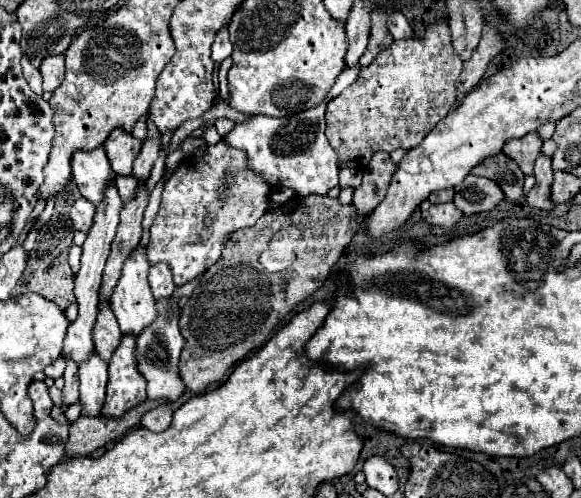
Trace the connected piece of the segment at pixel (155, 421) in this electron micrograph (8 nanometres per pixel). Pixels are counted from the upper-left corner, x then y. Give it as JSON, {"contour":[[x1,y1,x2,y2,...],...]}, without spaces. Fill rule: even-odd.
{"contour":[[163,405,145,413,141,425,153,433,161,433,171,425,171,415,173,415,173,405]]}

